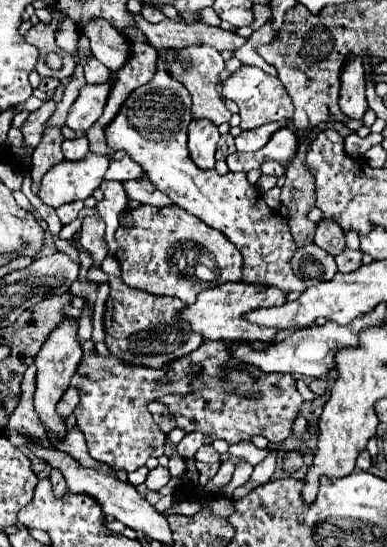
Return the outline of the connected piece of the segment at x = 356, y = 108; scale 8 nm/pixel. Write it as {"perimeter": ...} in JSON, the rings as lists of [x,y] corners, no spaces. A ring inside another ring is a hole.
{"perimeter":[[[350,62],[346,70],[342,70],[342,90],[338,102],[342,114],[352,120],[362,120],[368,110],[368,102],[364,96],[364,66],[362,62]]]}

